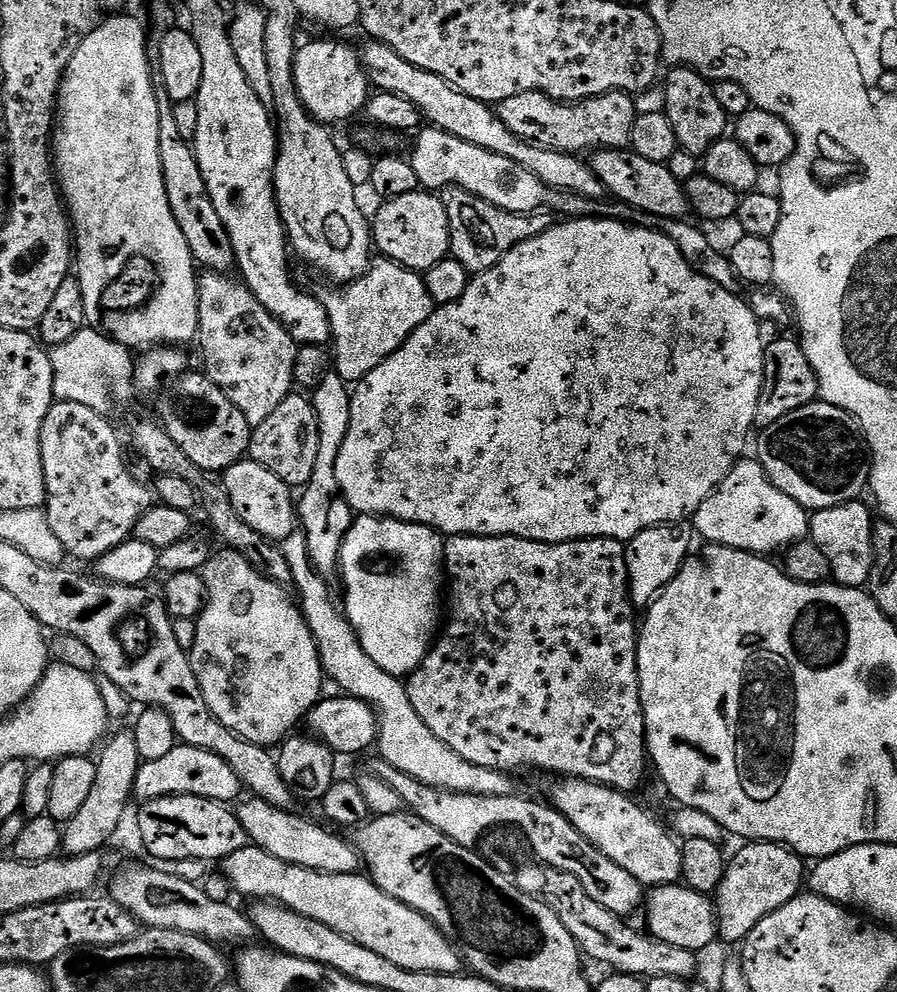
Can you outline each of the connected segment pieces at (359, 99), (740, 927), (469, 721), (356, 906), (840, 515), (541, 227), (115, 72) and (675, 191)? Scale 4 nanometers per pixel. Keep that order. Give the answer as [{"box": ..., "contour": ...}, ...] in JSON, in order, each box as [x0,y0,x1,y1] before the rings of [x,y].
[{"box":[294,40,370,126],"contour":[[[312,40],[309,44],[301,43],[296,49],[294,62],[294,78],[298,86],[298,94],[306,106],[306,110],[320,124],[337,126],[351,116],[359,117],[370,95],[370,81],[363,64],[360,63],[359,51],[348,44],[335,44],[332,40]]]},{"box":[714,842,806,945],"contour":[[[748,842],[727,861],[724,877],[714,893],[718,913],[718,936],[728,944],[739,945],[774,910],[786,906],[795,896],[801,895],[806,880],[805,861],[782,844]]]},{"box":[406,536,646,793],"contour":[[[450,536],[444,541],[446,569],[446,623],[426,658],[411,676],[406,687],[414,714],[430,726],[430,734],[438,742],[446,742],[458,758],[466,758],[474,766],[486,766],[497,774],[516,774],[519,768],[537,768],[540,772],[556,772],[560,778],[593,780],[619,792],[635,793],[646,768],[644,742],[644,707],[640,701],[638,678],[638,612],[628,593],[628,575],[624,561],[625,545],[618,540],[571,540],[565,544],[543,544],[517,536]]]},{"box":[222,850,462,976],"contour":[[[245,850],[230,854],[223,861],[222,872],[226,877],[231,891],[245,892],[252,902],[275,902],[284,908],[292,908],[298,914],[309,916],[314,922],[322,922],[330,926],[330,930],[338,930],[346,938],[366,946],[366,950],[374,950],[382,958],[394,962],[394,966],[402,966],[407,972],[437,972],[443,976],[459,973],[462,968],[462,956],[457,945],[448,940],[441,932],[436,931],[433,924],[428,923],[425,916],[420,916],[418,910],[406,908],[402,902],[390,898],[390,894],[380,891],[377,884],[364,874],[339,876],[315,872],[309,868],[299,868],[290,862],[276,860],[274,854],[266,854],[259,850]]]},{"box":[808,499,874,589],"contour":[[[863,499],[852,500],[842,506],[812,512],[808,522],[808,536],[822,550],[826,562],[830,562],[831,579],[843,588],[863,589],[874,566],[873,509],[864,503]]]},{"box":[442,188,554,274],"contour":[[[461,188],[443,189],[442,199],[450,222],[451,259],[462,262],[470,274],[490,270],[507,252],[514,250],[514,246],[542,234],[554,223],[551,215],[507,212]]]},{"box":[51,14,200,350],"contour":[[[112,14],[109,18],[101,19],[94,31],[86,34],[86,38],[82,42],[82,46],[78,46],[78,50],[74,54],[74,58],[70,58],[70,66],[64,71],[64,78],[60,81],[60,94],[58,97],[58,115],[54,120],[54,135],[51,142],[52,154],[54,157],[54,171],[58,181],[58,187],[62,193],[62,199],[66,205],[66,211],[70,217],[70,223],[74,233],[74,272],[82,286],[82,302],[84,303],[84,318],[91,327],[99,329],[105,336],[111,337],[116,342],[124,344],[131,350],[137,348],[143,349],[145,346],[188,346],[188,343],[197,339],[200,331],[200,319],[198,318],[198,265],[190,254],[190,246],[186,246],[186,238],[182,234],[178,222],[174,222],[174,210],[170,210],[170,198],[166,198],[166,182],[162,178],[162,158],[158,154],[158,122],[160,115],[158,114],[158,102],[156,101],[157,85],[154,83],[154,68],[148,65],[148,40],[144,37],[144,28],[146,32],[146,24],[140,20],[135,20],[132,16],[120,16],[124,14]]]},{"box":[590,148,689,220],"contour":[[[598,148],[591,153],[590,163],[594,174],[608,193],[619,203],[627,204],[638,212],[645,212],[660,220],[683,220],[689,215],[688,196],[684,192],[684,185],[670,174],[667,164],[649,162],[637,152],[623,148]]]}]

